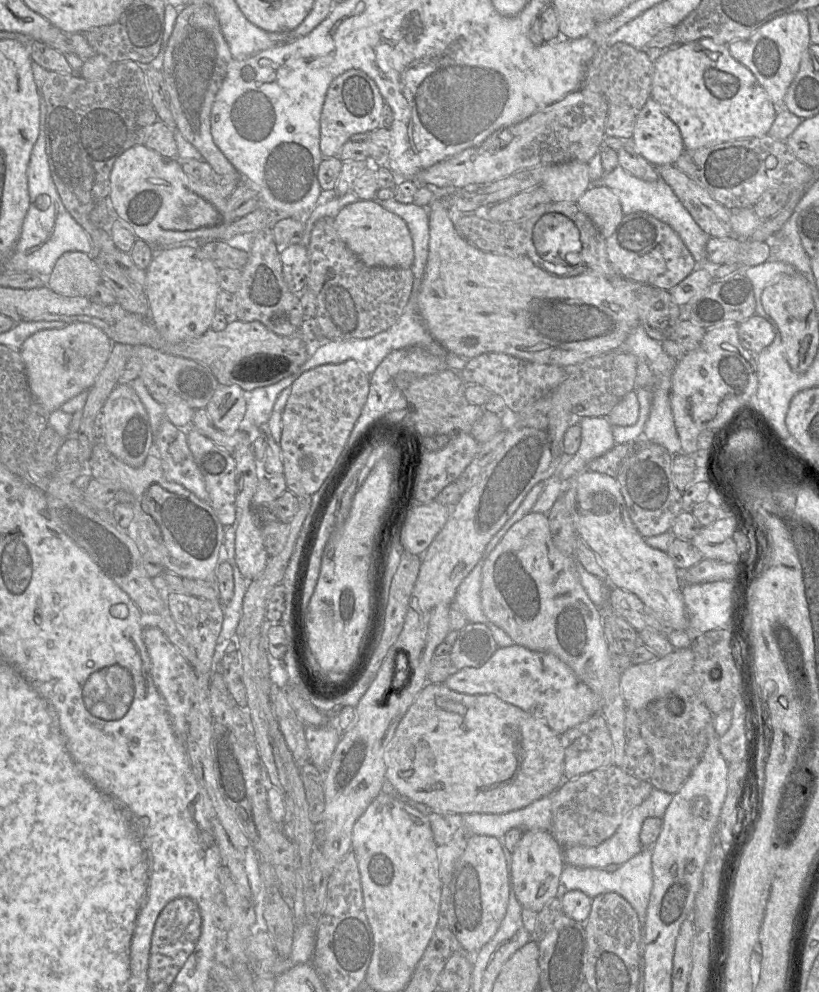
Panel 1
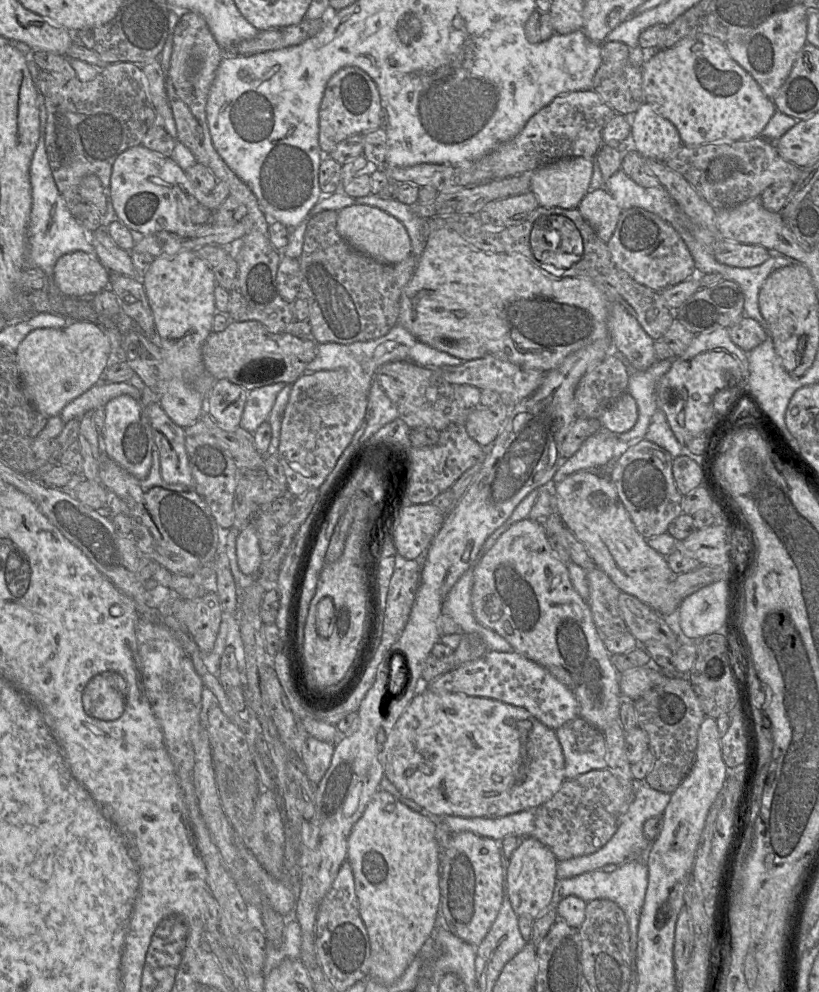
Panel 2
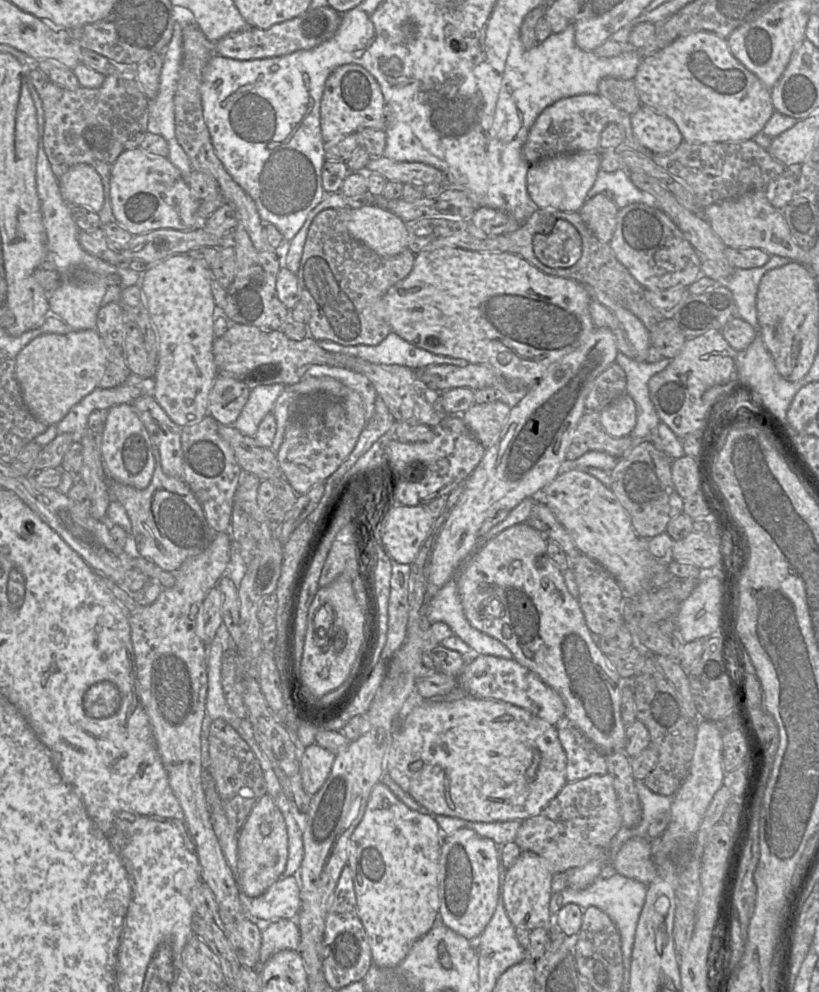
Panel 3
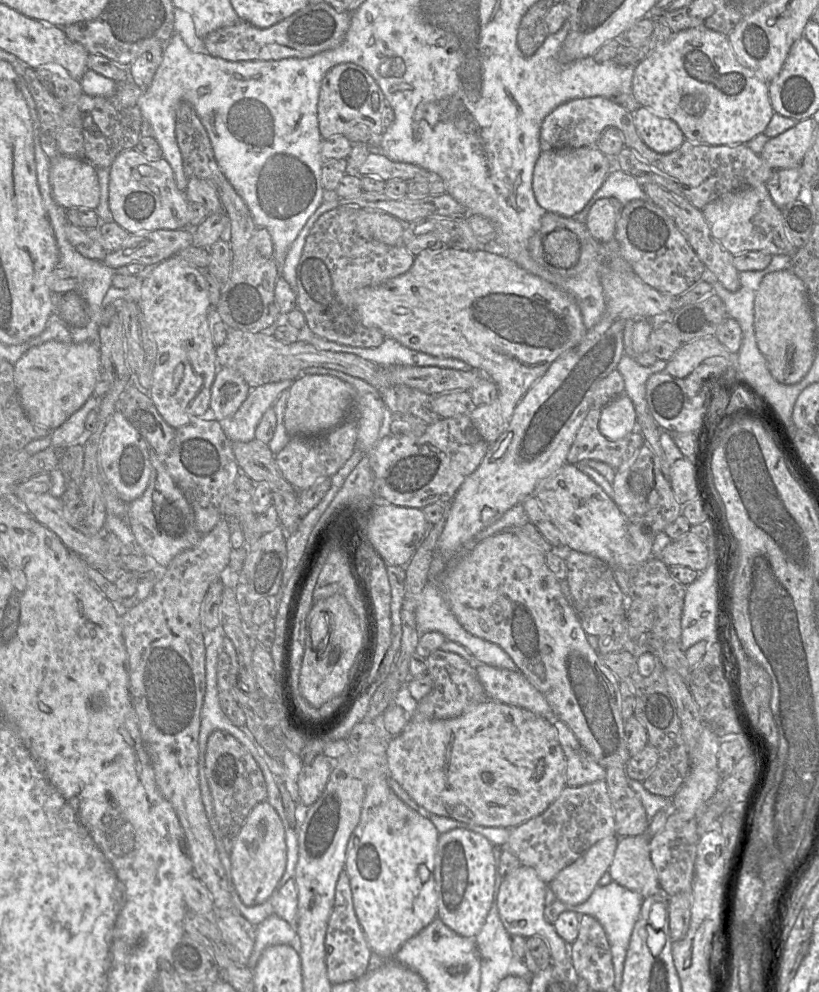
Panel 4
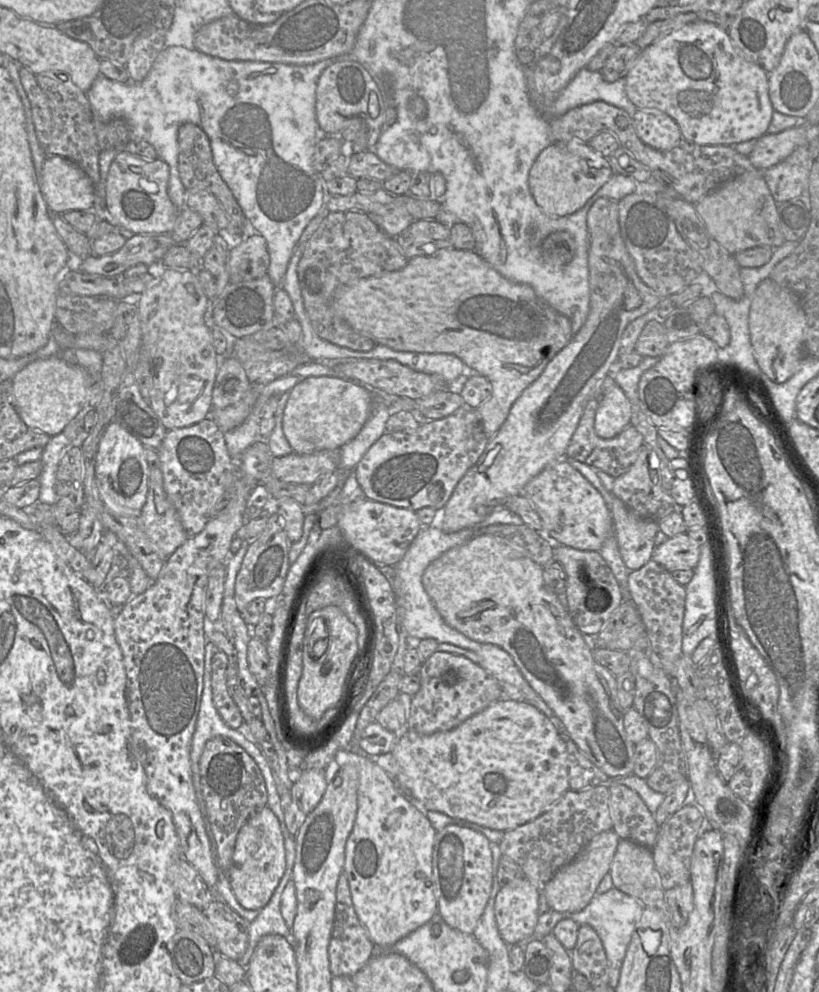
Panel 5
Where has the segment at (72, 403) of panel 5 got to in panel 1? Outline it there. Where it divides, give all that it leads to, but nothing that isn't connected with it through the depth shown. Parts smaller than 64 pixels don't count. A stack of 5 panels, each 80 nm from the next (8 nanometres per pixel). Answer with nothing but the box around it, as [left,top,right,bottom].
[20,321,112,413]

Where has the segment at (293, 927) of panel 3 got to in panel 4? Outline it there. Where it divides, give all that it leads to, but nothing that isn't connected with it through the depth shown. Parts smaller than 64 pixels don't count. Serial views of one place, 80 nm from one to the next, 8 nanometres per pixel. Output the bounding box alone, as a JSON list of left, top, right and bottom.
[248,914,300,971]

